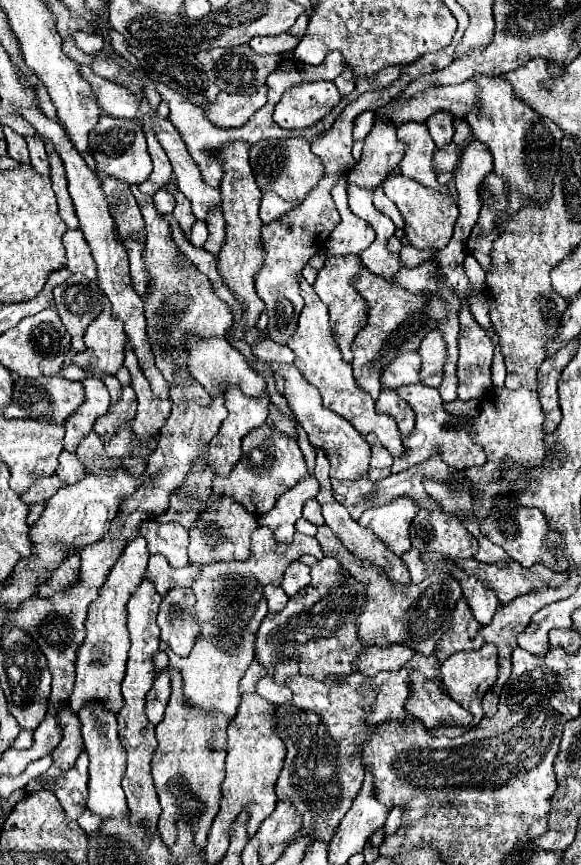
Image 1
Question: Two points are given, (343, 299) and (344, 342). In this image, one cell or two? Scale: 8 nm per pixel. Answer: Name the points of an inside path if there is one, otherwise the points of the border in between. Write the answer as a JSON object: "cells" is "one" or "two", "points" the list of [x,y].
{"cells":"one","points":[[350,319]]}

